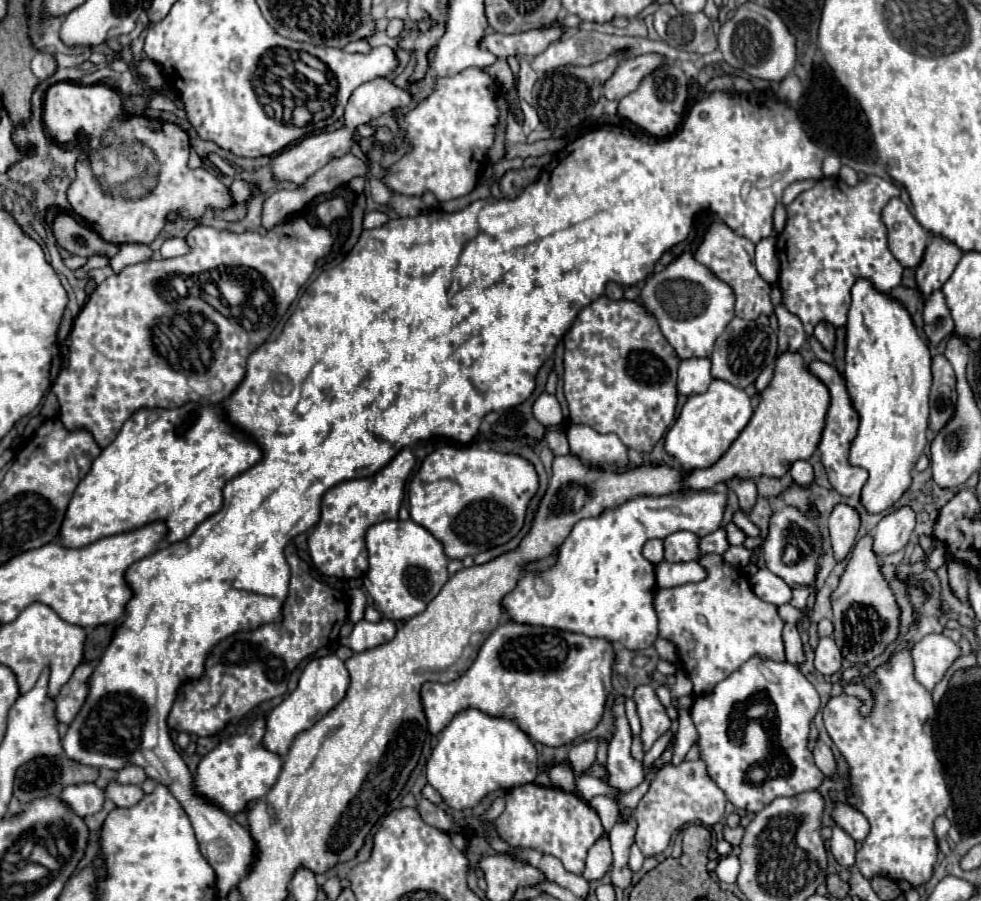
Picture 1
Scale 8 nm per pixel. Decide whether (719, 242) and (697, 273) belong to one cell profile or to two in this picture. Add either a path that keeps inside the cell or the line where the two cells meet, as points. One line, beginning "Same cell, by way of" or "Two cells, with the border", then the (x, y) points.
Two cells, with the border (693, 252), (694, 257), (702, 265), (711, 269), (734, 290), (736, 296), (735, 316)

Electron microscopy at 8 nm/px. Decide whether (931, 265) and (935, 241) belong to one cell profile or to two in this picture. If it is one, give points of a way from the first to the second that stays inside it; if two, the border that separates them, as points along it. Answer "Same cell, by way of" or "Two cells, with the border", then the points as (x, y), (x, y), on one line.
Same cell, by way of (930, 253)

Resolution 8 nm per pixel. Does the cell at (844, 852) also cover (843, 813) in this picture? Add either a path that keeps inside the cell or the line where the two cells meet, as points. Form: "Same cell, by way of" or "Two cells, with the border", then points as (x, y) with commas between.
Two cells, with the border (836, 824), (842, 827), (842, 829), (845, 829), (855, 839), (855, 842), (859, 844)

